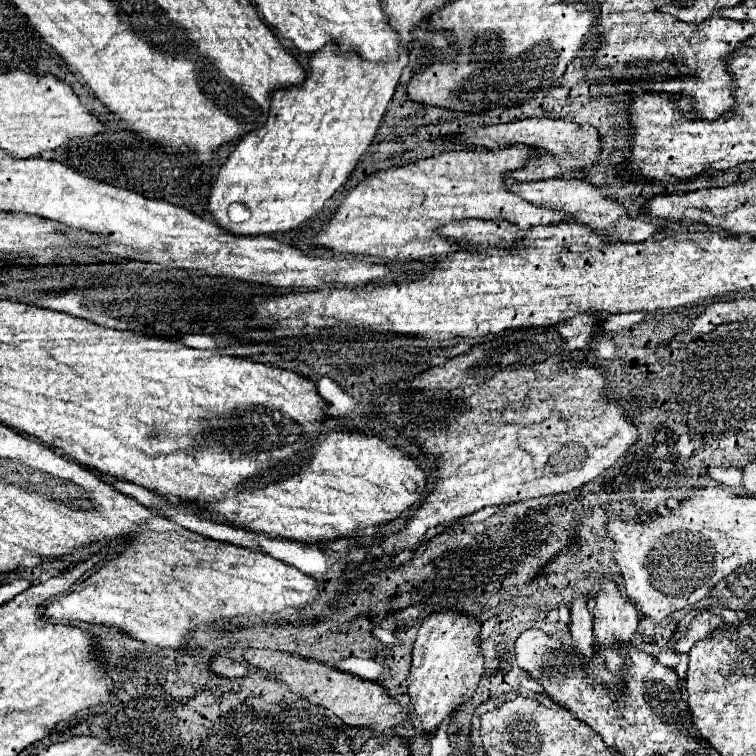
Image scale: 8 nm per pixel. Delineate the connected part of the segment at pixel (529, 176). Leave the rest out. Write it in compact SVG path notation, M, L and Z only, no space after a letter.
M527 118L517 120L509 124L497 124L497 126L485 126L485 128L471 128L477 134L477 140L473 144L485 144L485 142L521 142L533 148L533 158L519 170L507 172L509 178L517 182L537 182L537 180L549 180L549 178L573 178L579 176L581 170L587 170L597 158L599 158L599 134L591 126L579 126L565 120L551 120L551 118Z

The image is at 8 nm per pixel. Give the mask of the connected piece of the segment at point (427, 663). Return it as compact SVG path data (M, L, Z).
M457 610L433 612L423 620L413 644L413 662L407 676L413 712L423 724L423 734L435 734L439 726L459 710L459 706L473 698L485 670L479 632L481 622L475 616Z

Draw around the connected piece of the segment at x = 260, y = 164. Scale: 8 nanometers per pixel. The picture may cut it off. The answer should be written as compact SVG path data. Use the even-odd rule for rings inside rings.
M333 42L313 52L309 60L311 70L305 82L301 86L279 88L273 94L267 122L261 128L245 134L237 148L229 154L227 162L221 166L209 196L209 212L213 214L215 222L239 236L259 236L287 232L319 214L325 200L331 198L349 178L361 154L371 144L407 62L407 50L393 62L369 62L355 52L341 54Z

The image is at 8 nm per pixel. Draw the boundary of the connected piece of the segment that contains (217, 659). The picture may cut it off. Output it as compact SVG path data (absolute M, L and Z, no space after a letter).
M221 654L213 656L213 658L209 660L209 666L211 666L211 670L213 670L215 674L225 676L225 678L243 678L243 676L247 676L247 668L245 668L243 664L233 662L233 660L229 660L229 658L221 656Z

